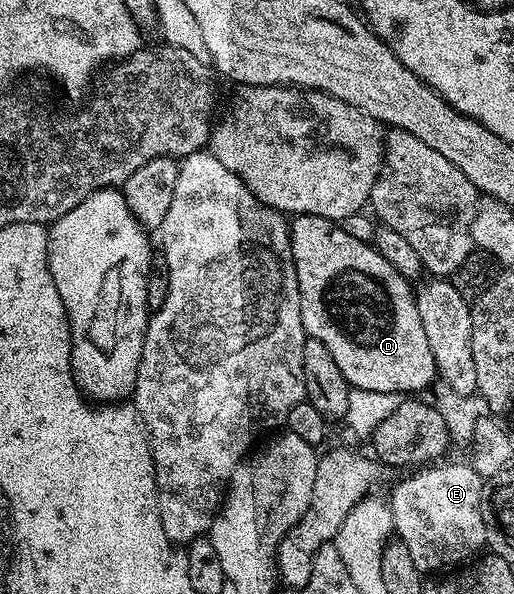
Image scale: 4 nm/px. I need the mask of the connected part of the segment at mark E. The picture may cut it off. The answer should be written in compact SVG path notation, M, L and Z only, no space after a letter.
M448 462L429 464L416 472L406 473L409 475L387 498L396 537L407 544L411 560L415 560L415 568L423 572L441 572L446 568L460 567L480 555L487 546L481 511L483 479L471 464L465 463L464 466L461 462Z

